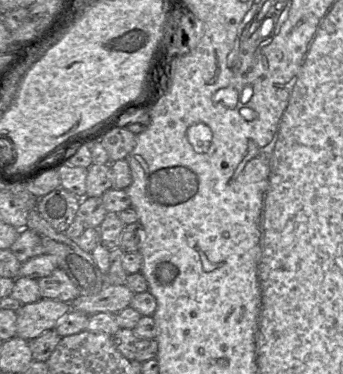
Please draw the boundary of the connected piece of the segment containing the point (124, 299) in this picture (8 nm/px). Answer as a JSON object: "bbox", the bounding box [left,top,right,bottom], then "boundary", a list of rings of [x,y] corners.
{"bbox":[70,285,133,316],"boundary":[[[105,285],[97,294],[78,296],[70,306],[89,316],[99,312],[117,313],[130,305],[133,295],[126,285]]]}

